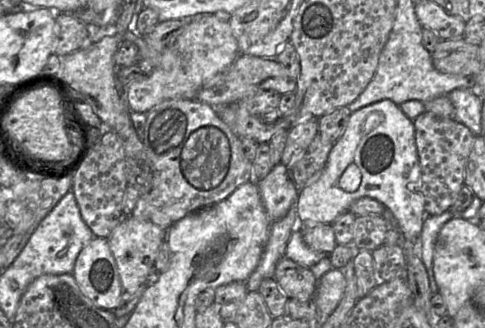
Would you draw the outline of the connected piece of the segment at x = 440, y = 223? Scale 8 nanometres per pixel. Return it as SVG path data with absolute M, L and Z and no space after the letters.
M447 210L440 215L426 215L426 218L423 222L422 233L420 236L422 241L421 257L428 274L430 291L432 295L438 292L438 286L436 284L433 272L433 255L435 243L441 228L453 217L454 214L450 210Z

